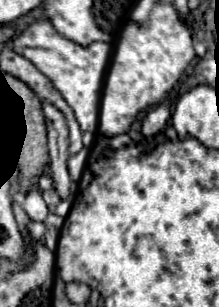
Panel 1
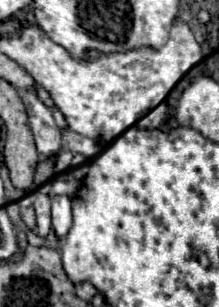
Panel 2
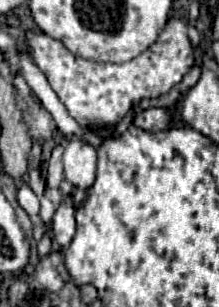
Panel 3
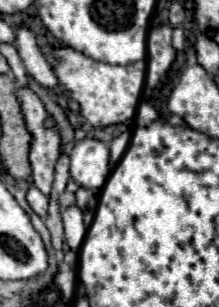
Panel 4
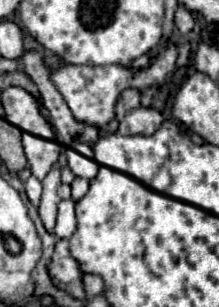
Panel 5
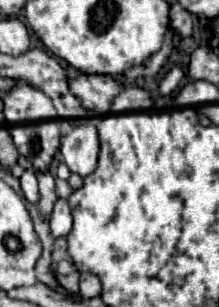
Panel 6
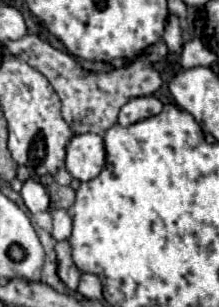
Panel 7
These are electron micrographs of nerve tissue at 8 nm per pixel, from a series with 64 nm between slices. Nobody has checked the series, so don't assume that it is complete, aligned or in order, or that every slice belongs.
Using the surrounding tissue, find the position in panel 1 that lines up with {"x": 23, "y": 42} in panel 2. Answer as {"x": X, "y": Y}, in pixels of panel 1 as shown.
{"x": 31, "y": 42}

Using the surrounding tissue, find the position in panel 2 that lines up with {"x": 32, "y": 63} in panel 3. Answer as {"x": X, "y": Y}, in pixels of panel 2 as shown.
{"x": 34, "y": 68}

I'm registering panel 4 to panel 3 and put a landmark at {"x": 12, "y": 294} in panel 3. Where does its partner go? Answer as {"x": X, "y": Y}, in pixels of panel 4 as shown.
{"x": 27, "y": 297}

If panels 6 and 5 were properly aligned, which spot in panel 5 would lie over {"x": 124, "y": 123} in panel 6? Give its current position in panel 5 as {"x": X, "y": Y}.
{"x": 122, "y": 147}

